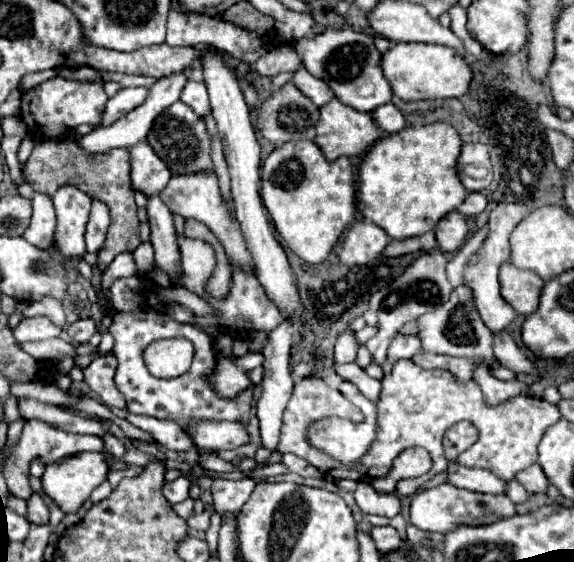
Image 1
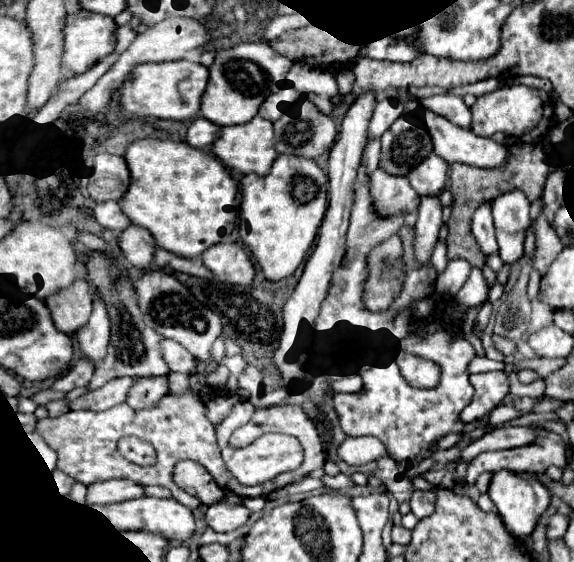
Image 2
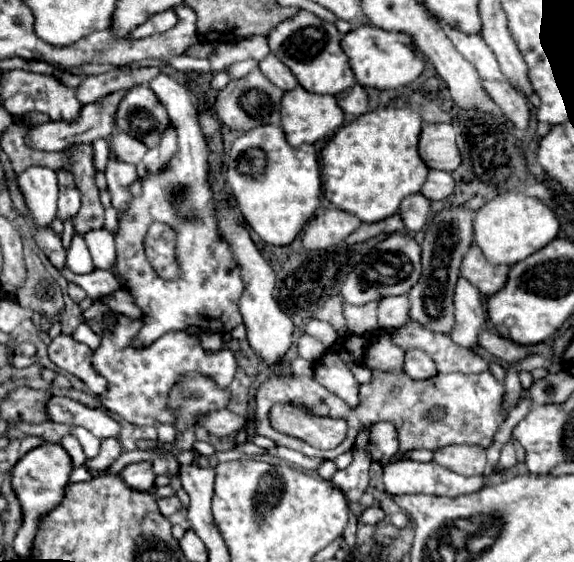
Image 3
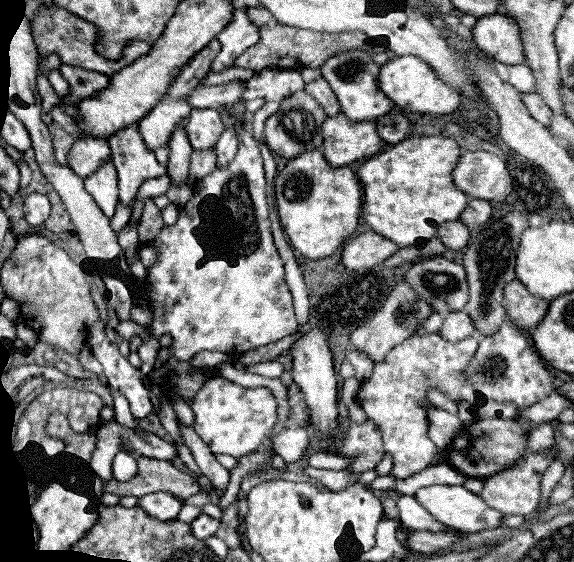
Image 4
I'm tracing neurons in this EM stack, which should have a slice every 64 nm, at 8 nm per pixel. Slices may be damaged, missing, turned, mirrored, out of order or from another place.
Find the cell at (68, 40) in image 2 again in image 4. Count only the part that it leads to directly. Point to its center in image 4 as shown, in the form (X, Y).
(499, 37)

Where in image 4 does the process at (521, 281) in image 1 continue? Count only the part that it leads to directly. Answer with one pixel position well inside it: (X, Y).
(525, 310)

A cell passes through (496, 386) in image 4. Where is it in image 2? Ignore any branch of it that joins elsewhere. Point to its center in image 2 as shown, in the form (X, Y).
(92, 340)

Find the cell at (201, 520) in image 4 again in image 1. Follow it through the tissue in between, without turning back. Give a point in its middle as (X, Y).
(200, 522)

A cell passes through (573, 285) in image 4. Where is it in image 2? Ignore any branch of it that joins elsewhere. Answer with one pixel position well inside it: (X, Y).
(34, 257)

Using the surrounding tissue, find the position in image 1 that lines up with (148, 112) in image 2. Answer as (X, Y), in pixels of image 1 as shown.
(437, 98)

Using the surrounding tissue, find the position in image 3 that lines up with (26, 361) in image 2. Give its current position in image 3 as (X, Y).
(537, 322)

